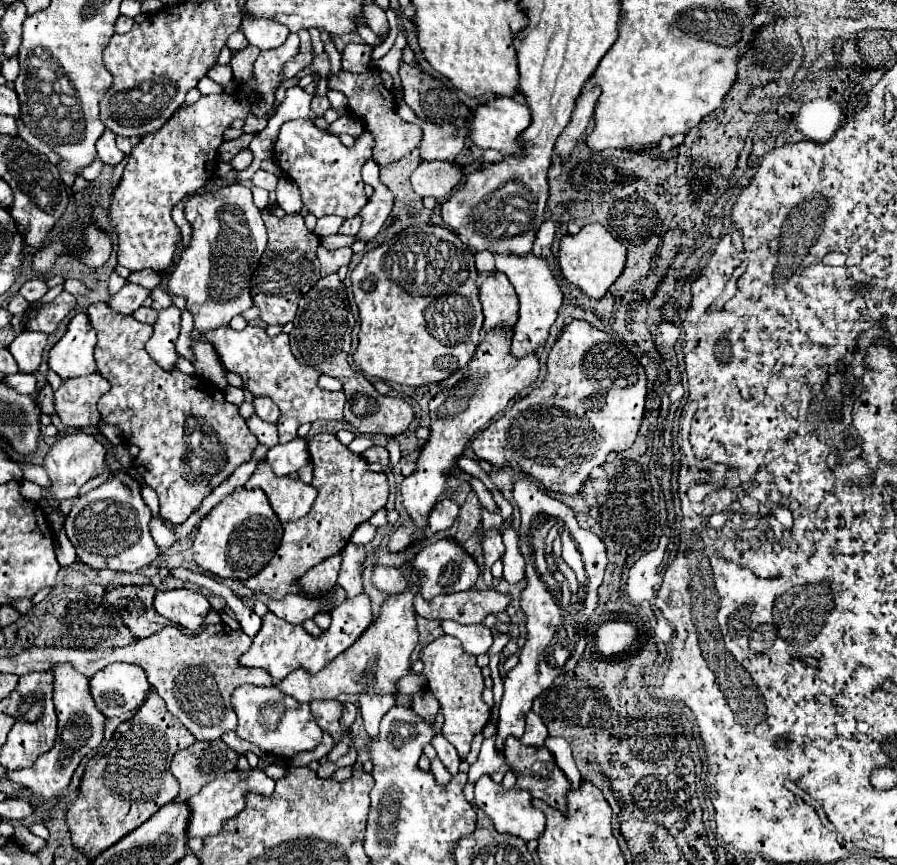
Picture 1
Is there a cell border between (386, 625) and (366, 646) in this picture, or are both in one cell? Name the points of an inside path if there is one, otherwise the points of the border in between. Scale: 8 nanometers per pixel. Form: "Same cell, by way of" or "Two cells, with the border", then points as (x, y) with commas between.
Same cell, by way of (376, 636)

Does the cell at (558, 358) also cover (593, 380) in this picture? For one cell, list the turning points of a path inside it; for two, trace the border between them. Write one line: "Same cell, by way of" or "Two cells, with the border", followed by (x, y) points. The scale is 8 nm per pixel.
Same cell, by way of (580, 386)

